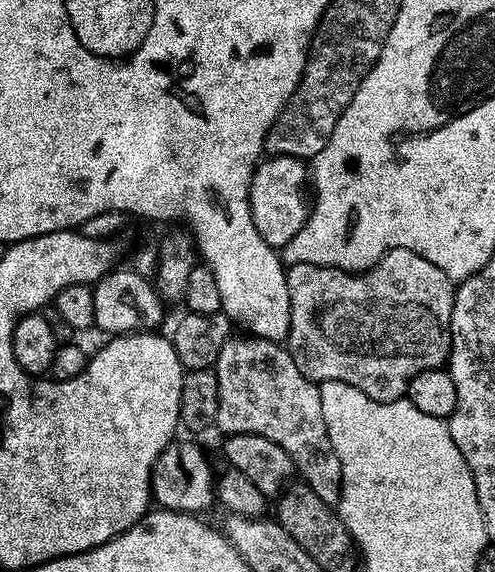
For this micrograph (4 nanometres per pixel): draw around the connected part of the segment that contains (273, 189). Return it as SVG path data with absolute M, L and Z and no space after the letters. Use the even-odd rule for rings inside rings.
M269 156L258 163L253 171L249 187L249 205L251 218L255 222L255 230L259 230L259 238L267 242L274 250L283 250L309 217L311 207L310 197L301 193L301 187L306 187L311 172L304 159L295 156Z

